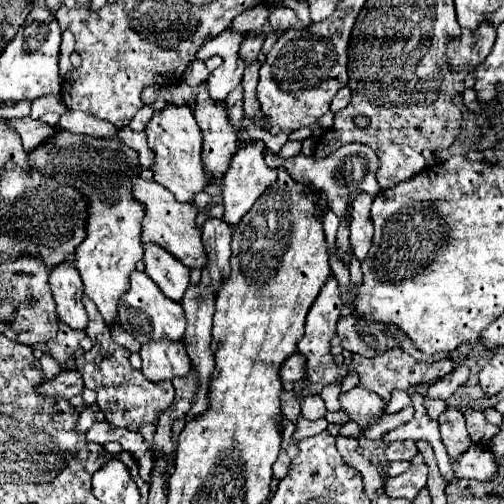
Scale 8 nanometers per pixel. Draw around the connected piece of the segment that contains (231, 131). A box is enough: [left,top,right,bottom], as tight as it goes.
[193,87,237,179]

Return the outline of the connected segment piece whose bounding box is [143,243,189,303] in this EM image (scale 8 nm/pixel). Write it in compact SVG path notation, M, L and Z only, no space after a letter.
M153 243L145 247L143 261L145 261L145 273L157 283L161 293L181 303L183 293L189 285L189 275L187 275L189 267L183 267L179 259L175 259L173 255L167 255L167 251L163 251L161 247L155 247Z

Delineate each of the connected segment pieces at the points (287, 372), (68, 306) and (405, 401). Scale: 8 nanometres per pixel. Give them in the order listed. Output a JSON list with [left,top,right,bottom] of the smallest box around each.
[[279,353,305,385],[49,263,89,329],[387,389,411,413]]

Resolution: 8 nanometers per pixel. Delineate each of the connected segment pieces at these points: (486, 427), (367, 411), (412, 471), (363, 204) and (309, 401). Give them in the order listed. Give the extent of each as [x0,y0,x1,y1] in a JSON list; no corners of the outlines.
[[464,408,499,447],[339,387,385,429],[385,453,427,501],[351,195,373,261],[301,395,326,421]]

